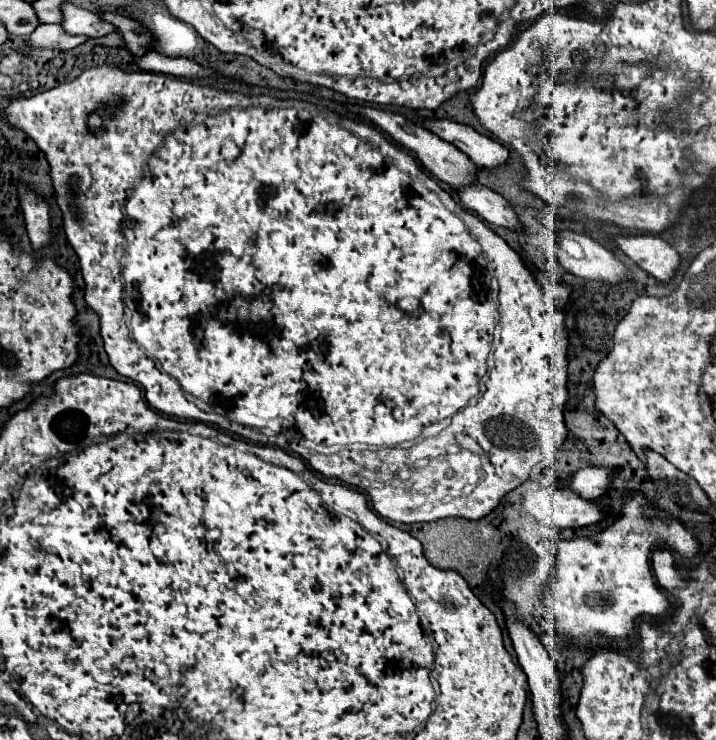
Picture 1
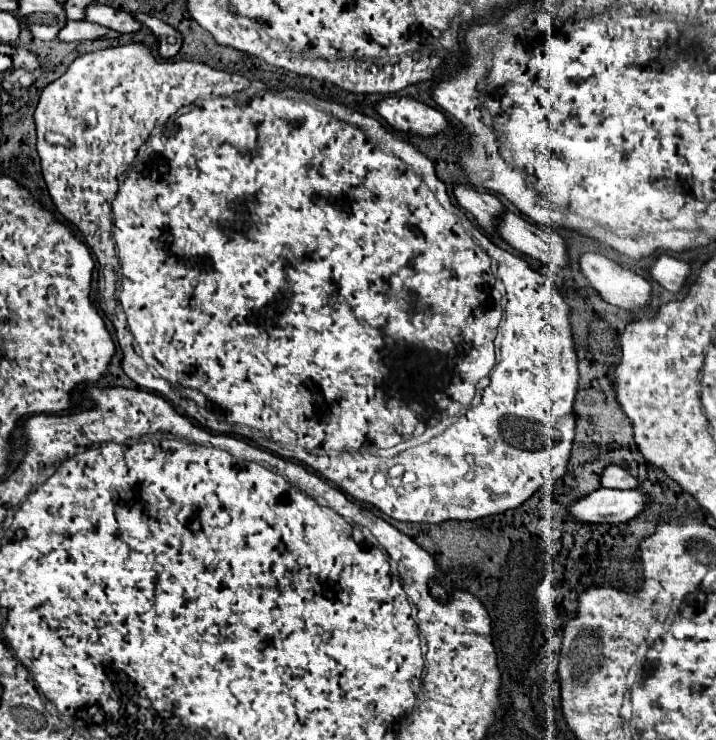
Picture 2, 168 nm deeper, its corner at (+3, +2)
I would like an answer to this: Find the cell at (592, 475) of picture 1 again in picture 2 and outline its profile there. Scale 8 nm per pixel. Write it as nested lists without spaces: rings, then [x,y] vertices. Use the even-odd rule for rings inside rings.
[[[606,466],[604,472],[600,474],[600,486],[602,488],[620,488],[620,490],[630,490],[638,486],[638,480],[634,476],[630,476],[624,468],[620,466]]]

